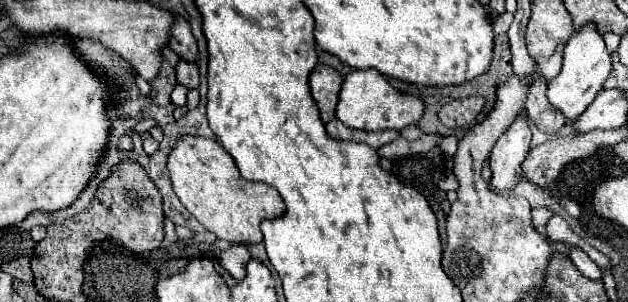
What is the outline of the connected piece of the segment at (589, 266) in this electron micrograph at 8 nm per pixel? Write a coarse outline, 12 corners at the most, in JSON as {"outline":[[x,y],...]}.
{"outline":[[564,244],[568,258],[584,276],[598,280],[600,268],[576,244]]}

